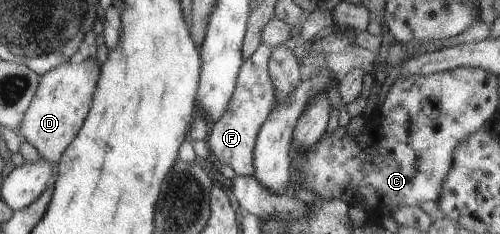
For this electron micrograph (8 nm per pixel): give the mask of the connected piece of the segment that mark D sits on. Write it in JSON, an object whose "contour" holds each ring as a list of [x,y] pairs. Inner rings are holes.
{"contour":[[[74,57],[39,76],[17,134],[45,161],[57,164],[65,148],[74,140],[90,108],[99,72],[98,63],[93,58]]]}

